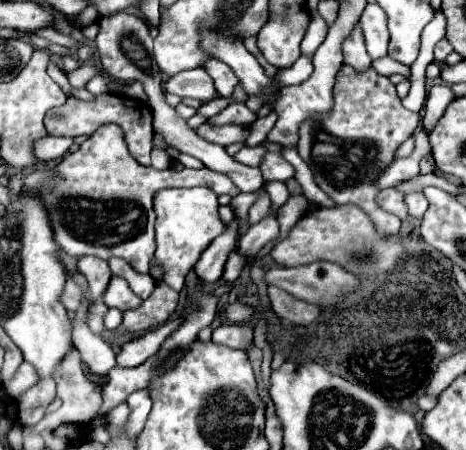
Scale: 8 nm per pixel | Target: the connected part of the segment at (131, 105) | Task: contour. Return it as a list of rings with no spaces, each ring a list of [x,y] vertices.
[[[101,94],[91,102],[79,100],[79,98],[69,98],[65,106],[55,108],[55,114],[47,114],[45,118],[45,126],[49,130],[49,134],[53,136],[91,136],[99,126],[113,122],[119,124],[125,132],[125,140],[129,146],[131,156],[143,164],[143,166],[151,166],[151,150],[153,150],[153,126],[151,126],[151,112],[149,106],[145,102],[137,102],[133,98],[125,98],[125,96],[117,96],[117,94]]]

